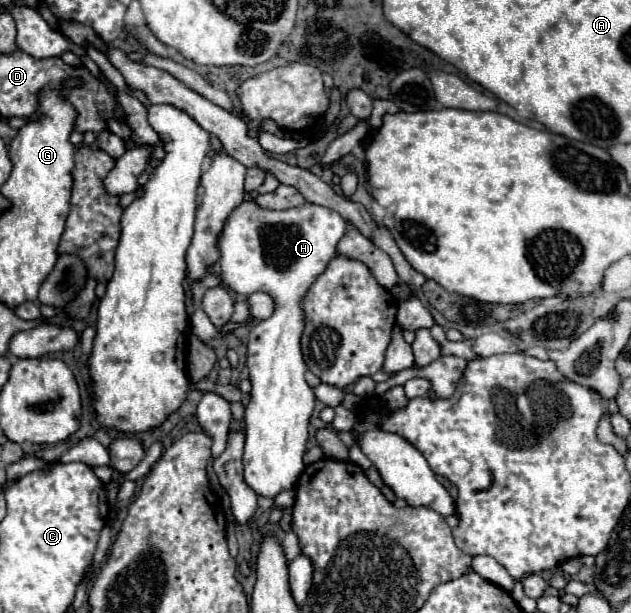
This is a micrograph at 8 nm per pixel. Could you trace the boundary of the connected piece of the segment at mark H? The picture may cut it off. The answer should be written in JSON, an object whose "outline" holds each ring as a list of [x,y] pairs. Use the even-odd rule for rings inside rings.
{"outline":[[[242,202],[230,216],[222,230],[218,248],[220,260],[210,272],[218,274],[222,282],[238,294],[252,294],[252,292],[268,292],[274,302],[276,310],[268,320],[260,320],[252,326],[248,336],[248,354],[246,364],[250,368],[252,380],[252,400],[244,412],[244,432],[246,432],[246,446],[244,446],[244,480],[246,484],[258,494],[266,498],[276,498],[282,490],[294,488],[304,462],[304,450],[308,440],[308,420],[314,410],[314,392],[304,380],[306,364],[300,352],[300,336],[304,330],[302,322],[302,298],[314,278],[326,270],[328,262],[336,256],[336,244],[344,236],[344,218],[324,206],[318,204],[304,204],[290,210],[262,210],[256,202]]]}

